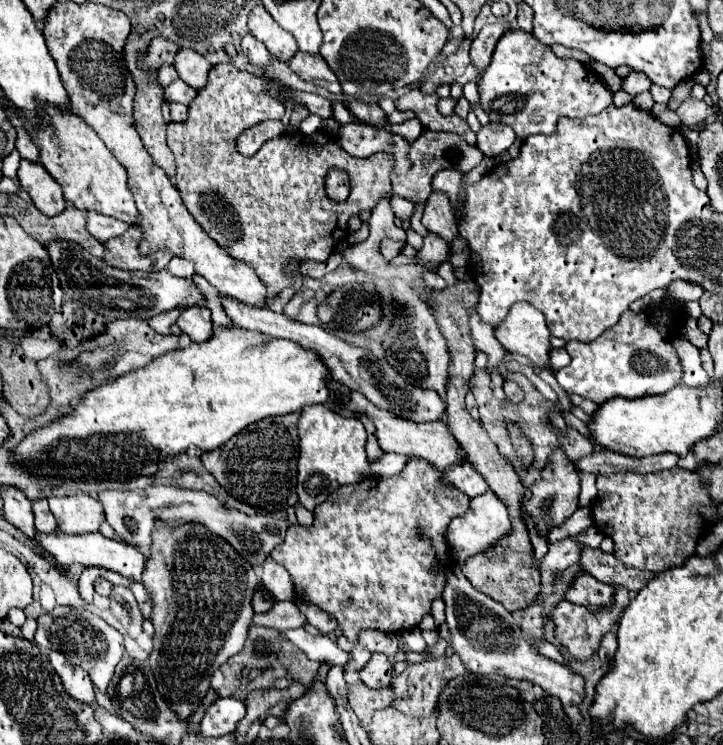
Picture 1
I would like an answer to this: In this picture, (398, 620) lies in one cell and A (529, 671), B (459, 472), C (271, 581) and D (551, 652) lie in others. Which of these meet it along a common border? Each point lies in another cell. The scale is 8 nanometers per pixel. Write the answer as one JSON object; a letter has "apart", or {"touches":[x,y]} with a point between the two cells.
{"A":{"touches":[445,579]},"B":{"touches":[450,486]},"C":{"touches":[287,573]},"D":"apart"}

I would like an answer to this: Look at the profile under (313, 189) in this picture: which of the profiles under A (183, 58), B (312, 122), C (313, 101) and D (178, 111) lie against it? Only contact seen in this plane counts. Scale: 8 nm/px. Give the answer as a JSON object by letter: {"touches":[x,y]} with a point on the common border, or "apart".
{"A":{"touches":[206,79]},"B":{"touches":[310,133]},"C":{"touches":[284,109]},"D":{"touches":[185,120]}}

